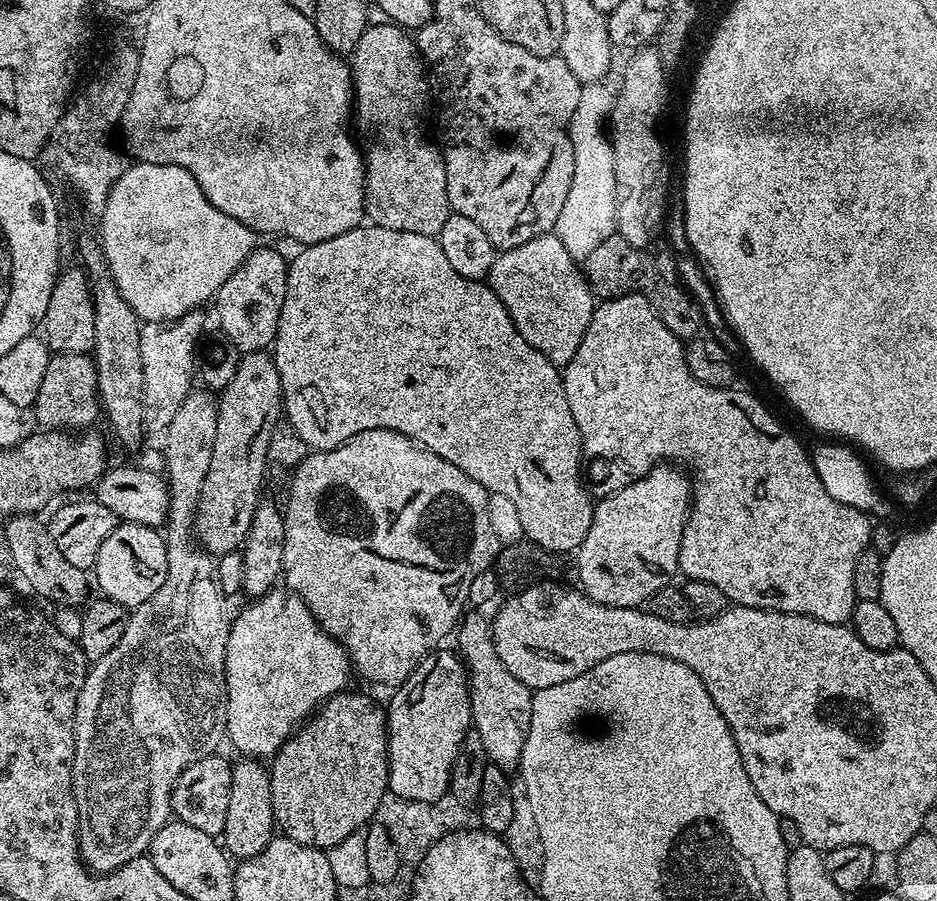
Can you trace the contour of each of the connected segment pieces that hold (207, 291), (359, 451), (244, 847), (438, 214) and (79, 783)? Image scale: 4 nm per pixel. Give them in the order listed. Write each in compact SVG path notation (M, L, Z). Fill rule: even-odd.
M132 162L114 182L104 203L104 211L99 213L100 232L98 239L104 250L110 274L118 286L120 296L140 317L141 321L177 320L187 312L197 311L213 299L216 293L246 262L246 258L258 247L257 233L247 228L238 218L230 218L218 210L202 194L202 186L182 166L177 164L141 164Z
M381 428L362 430L362 434L354 434L354 438L350 438L342 446L331 448L325 452L317 452L315 450L309 451L308 457L294 469L291 476L292 485L288 488L288 505L283 505L282 508L282 515L284 518L284 566L282 569L282 580L283 583L288 583L285 584L287 591L293 592L298 598L302 598L302 602L306 602L310 614L314 614L314 618L320 623L322 630L326 630L326 634L330 634L335 638L339 647L346 649L348 652L347 659L352 661L352 666L357 677L361 676L362 679L369 680L372 684L392 684L391 686L403 684L407 676L427 658L429 652L433 651L433 649L439 645L436 643L438 643L443 636L449 635L448 637L451 637L453 635L454 629L459 625L462 617L465 615L470 586L474 582L474 577L489 571L496 563L496 556L500 553L502 547L502 540L496 537L496 528L492 525L492 512L488 509L490 494L482 485L478 482L474 482L474 478L462 474L462 470L458 470L458 466L446 462L442 457L438 454L434 454L428 448L423 448L421 444L417 444L416 441L410 439L409 436L403 436L394 430L382 430Z
M240 758L232 764L230 806L226 810L226 826L222 833L222 847L229 857L237 861L257 856L272 839L276 819L270 794L269 769L256 758Z
M392 24L392 25L374 25L366 29L363 32L362 38L359 39L358 43L355 46L355 50L353 50L350 54L350 67L352 69L352 91L354 93L354 124L360 127L360 132L364 135L364 140L368 143L368 152L367 148L366 151L363 153L364 158L364 215L367 217L369 221L375 227L378 228L385 228L386 230L402 230L406 234L422 234L423 236L434 236L439 237L440 231L442 230L442 225L445 224L446 218L450 214L450 209L448 207L448 195L446 194L446 166L444 165L444 154L443 151L435 143L432 144L428 141L428 80L430 84L430 76L429 73L426 71L426 65L421 57L419 50L416 48L415 39L400 25Z
M203 391L189 392L186 402L178 406L168 431L162 436L168 476L166 582L154 590L149 600L131 609L126 630L122 630L122 638L118 638L118 646L89 667L76 703L72 789L78 806L80 858L85 869L96 874L118 870L126 866L126 862L147 853L154 834L158 834L173 815L172 788L182 770L213 755L219 749L216 747L226 740L228 691L224 663L234 616L231 611L228 613L229 601L223 592L217 561L193 535L202 482L206 482L214 434L218 434L217 397L211 391Z

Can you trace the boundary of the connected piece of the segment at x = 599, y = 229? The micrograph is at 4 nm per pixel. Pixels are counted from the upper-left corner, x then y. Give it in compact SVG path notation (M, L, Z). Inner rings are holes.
M604 82L583 85L578 106L568 123L568 137L574 146L574 178L570 181L570 194L566 194L562 214L558 214L554 235L578 262L616 232L614 150L606 127L612 114L614 92L606 85Z

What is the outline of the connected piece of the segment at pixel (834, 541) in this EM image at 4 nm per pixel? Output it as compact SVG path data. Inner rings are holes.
M625 294L614 298L613 300L605 300L597 303L594 314L590 318L590 326L586 326L586 334L582 334L582 342L578 346L578 350L574 354L574 358L570 358L570 362L563 365L562 375L564 377L564 389L566 390L566 402L570 402L570 414L574 414L574 422L578 426L578 434L580 435L580 455L582 457L583 467L586 469L586 484L590 489L593 497L599 498L609 496L618 490L622 490L622 486L630 486L630 482L634 482L638 478L642 478L656 464L671 462L676 466L685 466L688 464L687 471L690 473L690 487L692 489L692 502L688 510L688 521L682 530L682 550L680 551L680 572L687 579L701 580L702 582L711 582L713 586L718 586L718 590L722 590L722 594L726 594L726 598L733 605L741 608L768 608L771 612L789 612L790 614L798 614L799 616L809 616L815 620L822 622L830 622L831 624L848 624L852 619L852 611L856 605L856 591L854 590L854 562L858 562L858 554L862 554L865 548L873 543L872 541L872 524L873 521L867 515L855 509L854 506L843 505L837 499L830 496L822 484L822 479L818 476L815 466L812 465L812 458L809 449L804 449L778 421L772 417L772 412L755 396L752 392L743 392L740 386L729 386L726 388L711 388L702 382L698 382L698 378L694 378L694 374L690 374L690 366L686 366L686 358L684 357L684 344L678 339L673 332L662 322L662 318L656 311L652 309L652 303L645 296L639 294Z

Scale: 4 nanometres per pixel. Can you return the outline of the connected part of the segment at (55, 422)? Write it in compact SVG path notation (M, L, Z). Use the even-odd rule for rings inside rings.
M88 354L53 355L46 366L42 386L34 405L36 420L44 430L88 430L101 415L100 397L96 390L96 362Z

